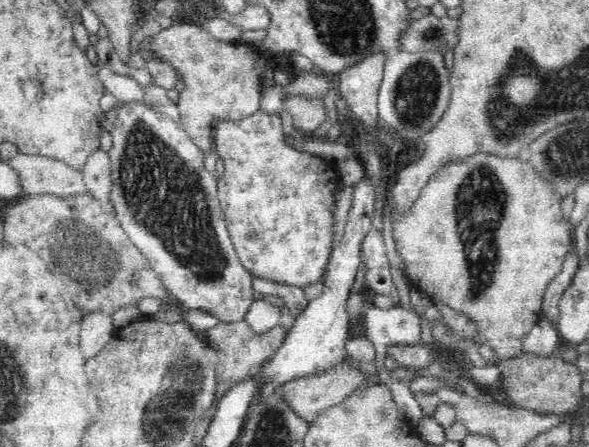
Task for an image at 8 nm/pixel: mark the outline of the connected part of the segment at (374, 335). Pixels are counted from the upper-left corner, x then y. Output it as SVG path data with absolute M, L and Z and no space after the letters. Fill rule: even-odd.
M367 307L365 310L365 327L366 327L366 338L374 343L375 349L377 350L378 356L376 359L376 365L379 366L378 375L383 376L381 367L383 366L383 359L385 359L386 351L389 346L395 345L418 345L420 341L421 326L420 320L422 318L412 310L405 308L391 308L381 309L375 307Z

